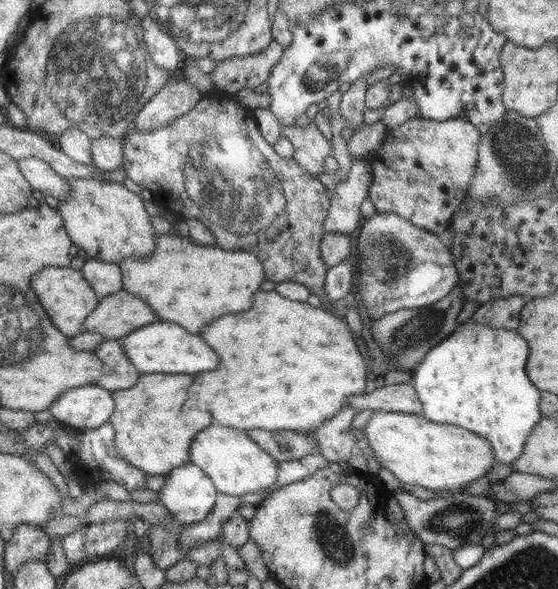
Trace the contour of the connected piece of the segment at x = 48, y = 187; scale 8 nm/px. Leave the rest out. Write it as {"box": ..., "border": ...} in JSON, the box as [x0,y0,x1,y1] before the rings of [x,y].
{"box":[18,157,72,201],"border":[[[35,157],[21,159],[18,163],[33,188],[43,192],[43,195],[53,196],[59,201],[68,199],[72,195],[72,187],[68,184],[68,179],[53,169],[52,165]]]}

